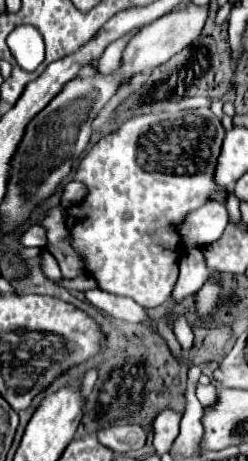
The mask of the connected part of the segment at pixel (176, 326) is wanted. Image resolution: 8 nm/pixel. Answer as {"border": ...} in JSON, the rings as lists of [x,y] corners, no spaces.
{"border":[[[179,315],[173,324],[173,332],[180,343],[184,353],[187,355],[189,352],[189,349],[193,345],[193,339],[194,335],[190,328],[183,328],[183,327],[190,327],[186,316],[185,315]]]}

